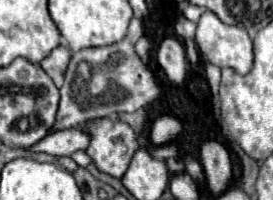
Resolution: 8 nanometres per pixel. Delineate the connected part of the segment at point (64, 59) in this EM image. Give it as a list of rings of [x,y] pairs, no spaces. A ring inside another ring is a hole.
[[[58,46],[58,48],[54,48],[54,50],[50,52],[48,58],[44,58],[44,60],[40,62],[40,66],[42,66],[42,70],[54,80],[54,84],[60,88],[68,62],[70,62],[70,52],[68,52],[66,48]]]

